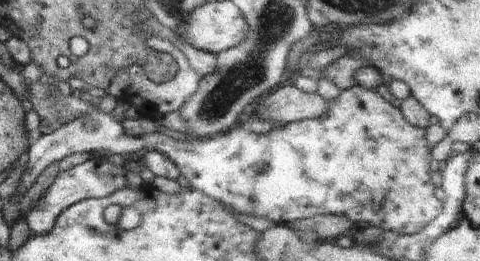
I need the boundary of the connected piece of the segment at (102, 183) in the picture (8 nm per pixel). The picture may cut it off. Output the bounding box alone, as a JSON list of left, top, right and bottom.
[27,158,128,234]

